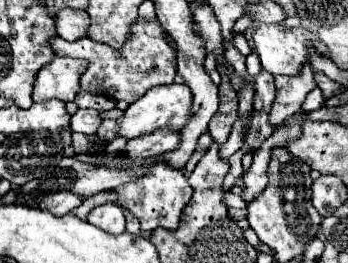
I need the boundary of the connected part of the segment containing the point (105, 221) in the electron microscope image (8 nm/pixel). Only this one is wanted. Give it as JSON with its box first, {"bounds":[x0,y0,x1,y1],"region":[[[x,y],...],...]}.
{"bounds":[88,203,124,235],"region":[[[106,203],[90,211],[88,221],[106,233],[120,235],[124,231],[124,209],[116,203]]]}

